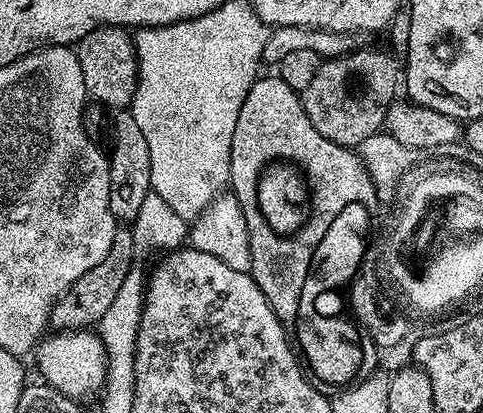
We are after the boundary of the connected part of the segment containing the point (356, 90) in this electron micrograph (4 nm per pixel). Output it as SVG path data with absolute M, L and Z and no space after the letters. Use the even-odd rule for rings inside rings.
M352 49L346 55L327 57L320 62L317 73L309 85L301 93L303 108L313 121L313 129L321 133L321 137L329 137L342 147L358 148L369 137L380 134L387 118L387 110L396 102L395 86L401 83L401 67L395 64L395 59L387 51L358 51Z

